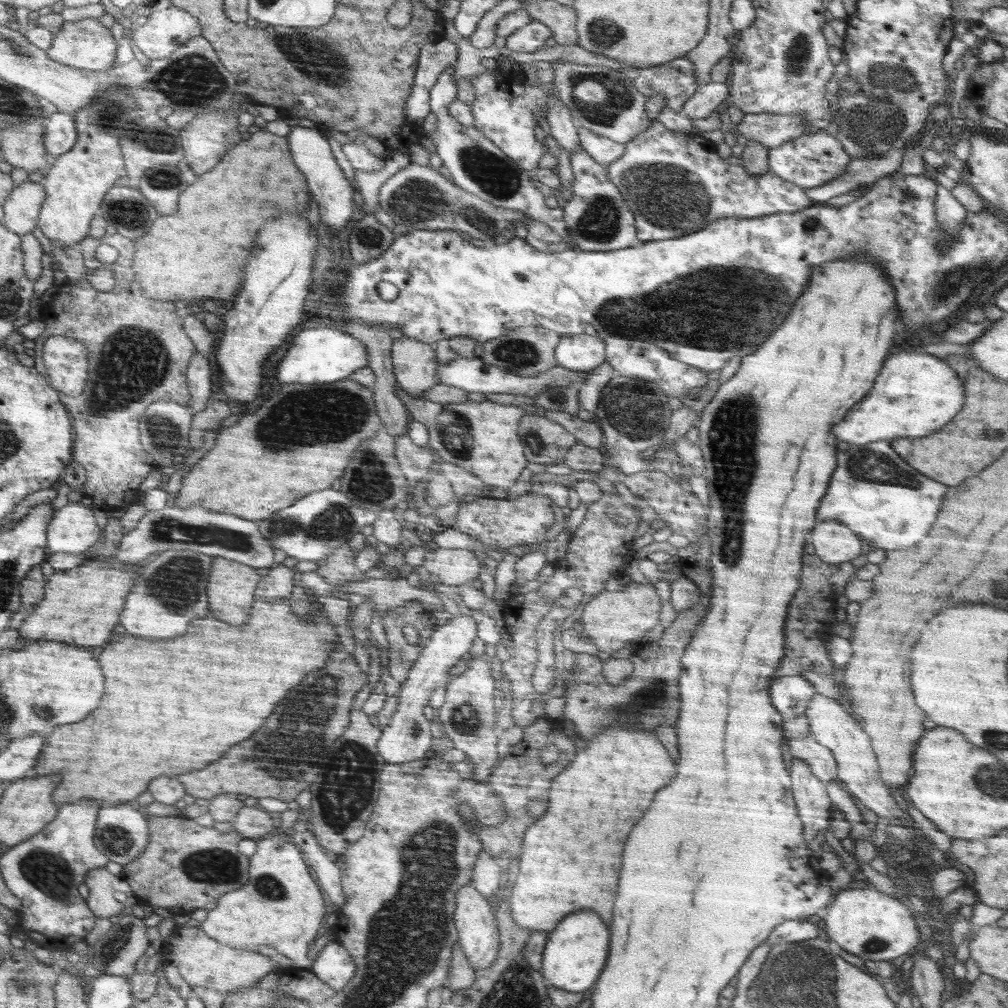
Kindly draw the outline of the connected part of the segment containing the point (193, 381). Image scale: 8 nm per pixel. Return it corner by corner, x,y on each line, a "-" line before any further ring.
198,352
194,353
187,370
189,392
192,394
188,407
196,414
208,406
212,390
212,368
208,365
206,356

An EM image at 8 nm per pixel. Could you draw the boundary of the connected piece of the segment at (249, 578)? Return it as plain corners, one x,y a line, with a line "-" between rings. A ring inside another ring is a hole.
219,557
213,558
213,570
209,576
208,602
209,614
218,616
218,620
226,620
228,624
244,624
249,620
250,610
253,610
254,591
258,585
260,576
254,568
225,560

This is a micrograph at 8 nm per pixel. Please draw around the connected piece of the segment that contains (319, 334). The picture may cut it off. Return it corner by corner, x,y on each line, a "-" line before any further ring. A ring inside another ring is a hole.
314,326
310,330
299,330
291,338
288,352
278,362
276,380
280,384
333,383
346,379
352,372
369,363
369,350
357,337
330,326

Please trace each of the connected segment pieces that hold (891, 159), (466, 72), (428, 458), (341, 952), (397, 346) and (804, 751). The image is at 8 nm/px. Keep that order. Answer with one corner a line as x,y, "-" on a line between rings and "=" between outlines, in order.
905,149
890,150
886,155
879,157
852,159
842,176
816,188
804,188
805,193
814,204
821,204
832,198
842,196
868,182
875,182
887,174
897,172
903,163
905,152
=
453,21
446,22
446,36
455,45
458,45
458,59
455,70
456,82
462,78
475,77
487,71
481,64
484,57
496,59
501,54
501,49
496,45
488,48
474,48
469,38
464,38
454,26
=
409,433
401,434
395,439
395,457
401,466
410,488
424,478
431,477
431,466
436,462
435,455
429,447
415,445
=
333,942
328,943
317,953
310,970
322,976
322,980
337,991
350,982
357,972
357,965
340,942
=
407,336
394,340
391,361
401,389
417,399
425,399
424,391
440,383
437,377
440,362
428,344
418,341
=
812,734
788,739
793,758
804,759
825,786
834,780
837,781
837,762
827,746
818,744

